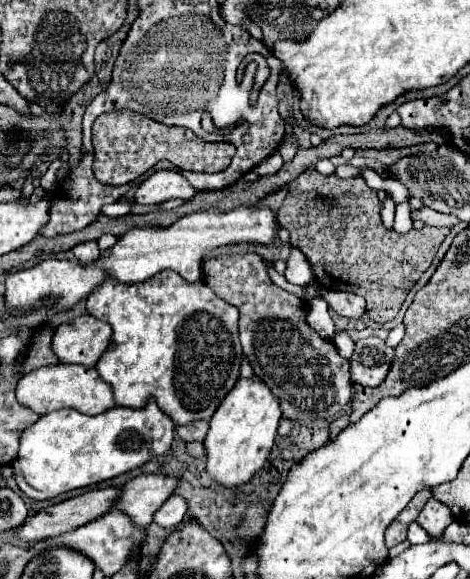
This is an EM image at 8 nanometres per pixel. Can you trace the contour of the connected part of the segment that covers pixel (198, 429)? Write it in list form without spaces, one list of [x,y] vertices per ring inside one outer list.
[[[198,420],[196,424],[186,424],[186,426],[176,426],[178,436],[184,442],[194,442],[194,440],[204,440],[206,432],[208,432],[208,422],[206,420]]]

